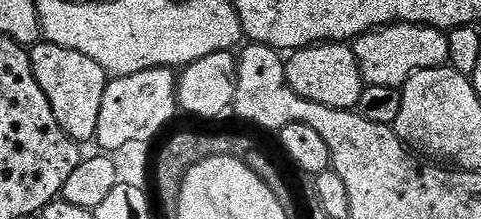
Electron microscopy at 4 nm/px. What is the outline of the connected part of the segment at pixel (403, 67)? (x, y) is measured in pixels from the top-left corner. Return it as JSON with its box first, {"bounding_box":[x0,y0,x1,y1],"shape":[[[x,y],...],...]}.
{"bounding_box":[353,25,449,89],"shape":[[[384,25],[382,29],[372,29],[369,33],[362,33],[360,37],[356,37],[353,42],[353,48],[355,51],[355,58],[357,59],[357,67],[361,71],[363,76],[364,85],[372,85],[373,87],[393,87],[394,89],[402,89],[410,77],[417,71],[429,71],[430,69],[444,68],[449,62],[449,39],[447,33],[441,29],[435,29],[431,25]]]}

